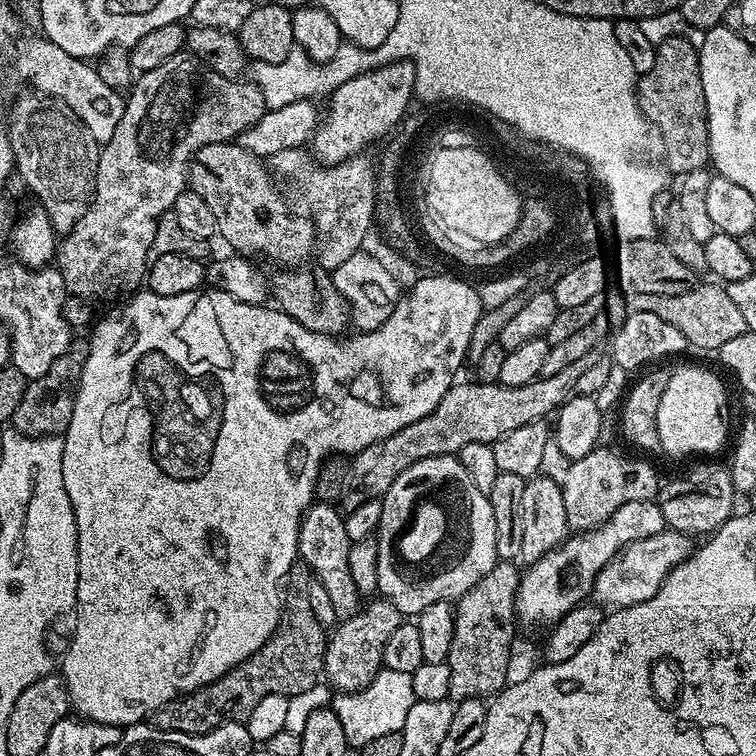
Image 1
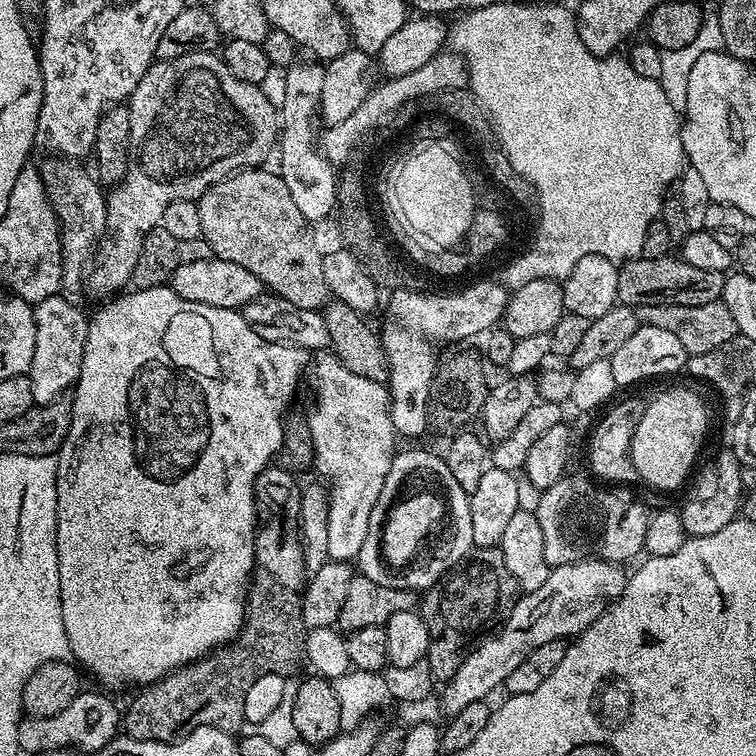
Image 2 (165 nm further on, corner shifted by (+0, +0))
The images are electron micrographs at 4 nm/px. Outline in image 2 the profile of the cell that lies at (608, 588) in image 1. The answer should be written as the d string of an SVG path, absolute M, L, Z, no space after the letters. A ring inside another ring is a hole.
M606 560L555 565L548 573L545 585L523 593L499 632L485 637L484 644L475 645L465 655L462 666L458 666L451 680L443 685L445 717L458 714L458 710L470 706L475 700L488 700L491 692L499 684L501 687L519 663L543 643L574 638L593 625L624 593L628 579L624 570L621 565Z

